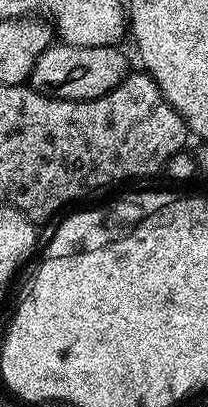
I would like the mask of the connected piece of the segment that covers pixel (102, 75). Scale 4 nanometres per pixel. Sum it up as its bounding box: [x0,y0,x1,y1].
[30,43,130,101]

